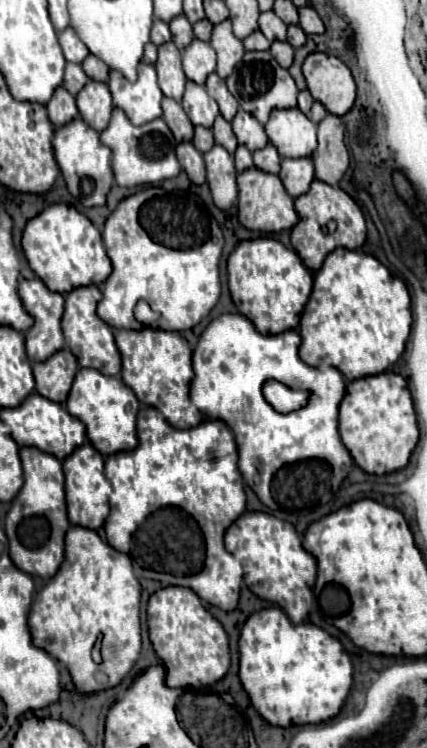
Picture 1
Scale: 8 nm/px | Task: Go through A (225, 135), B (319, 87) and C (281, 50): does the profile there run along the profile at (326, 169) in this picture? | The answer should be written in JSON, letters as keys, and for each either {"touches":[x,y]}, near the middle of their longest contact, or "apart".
{"A":"apart","B":{"touches":[334,114]},"C":"apart"}

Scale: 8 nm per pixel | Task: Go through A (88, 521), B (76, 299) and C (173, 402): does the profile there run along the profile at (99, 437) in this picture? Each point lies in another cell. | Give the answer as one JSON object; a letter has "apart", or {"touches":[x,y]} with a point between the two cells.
{"A":{"touches":[96,449]},"B":{"touches":[99,371]},"C":{"touches":[129,387]}}

